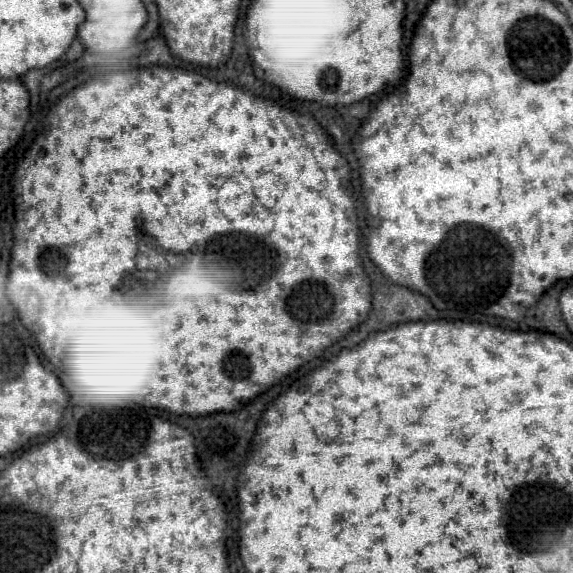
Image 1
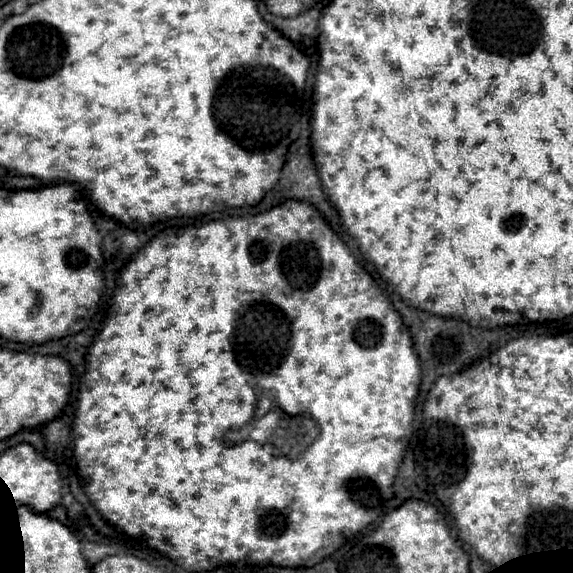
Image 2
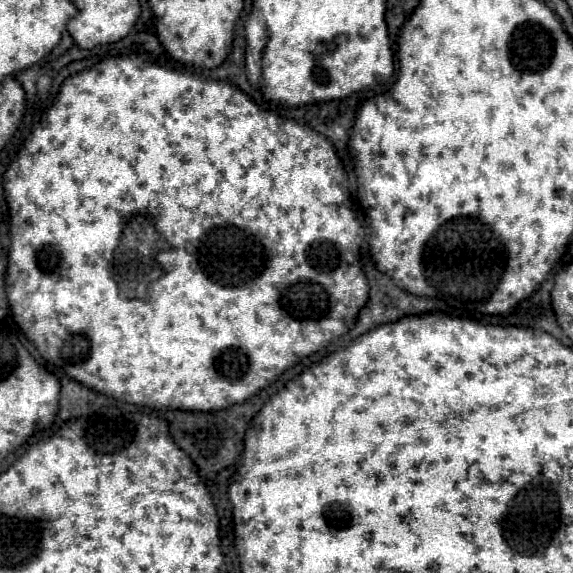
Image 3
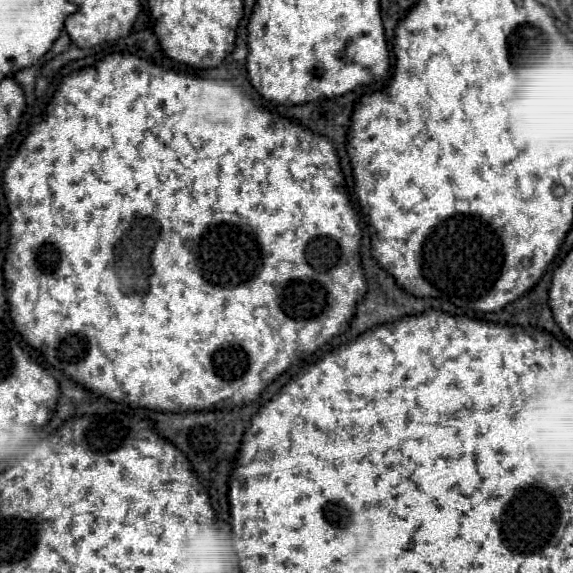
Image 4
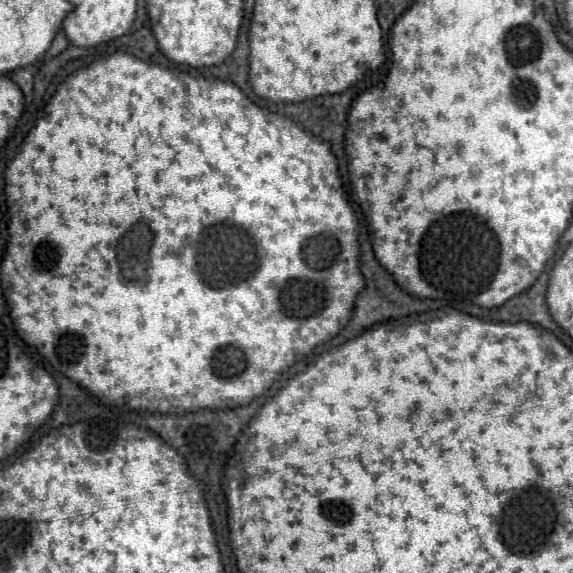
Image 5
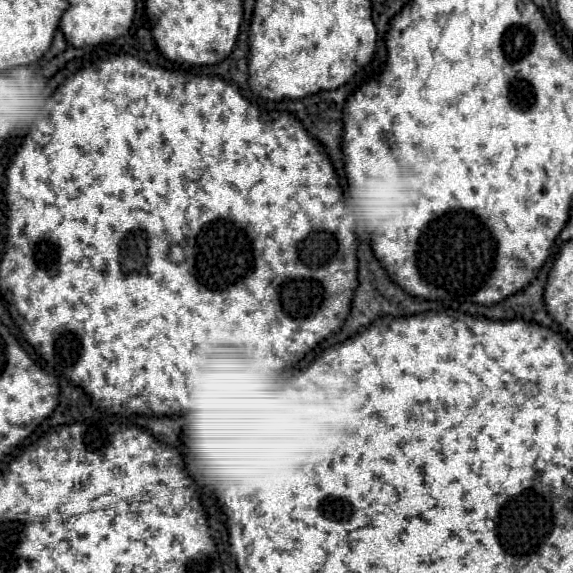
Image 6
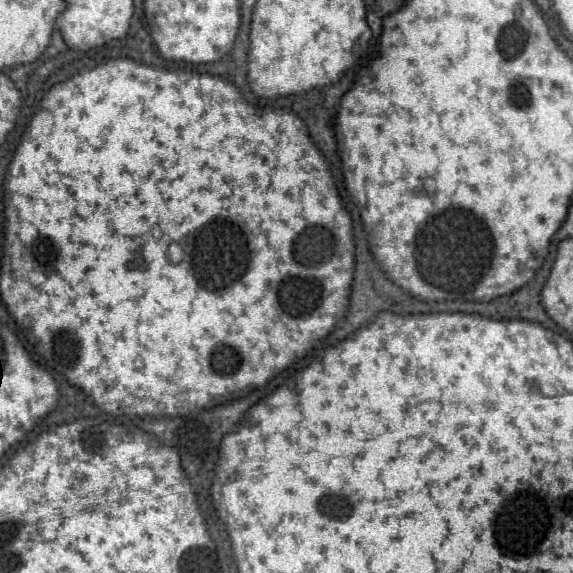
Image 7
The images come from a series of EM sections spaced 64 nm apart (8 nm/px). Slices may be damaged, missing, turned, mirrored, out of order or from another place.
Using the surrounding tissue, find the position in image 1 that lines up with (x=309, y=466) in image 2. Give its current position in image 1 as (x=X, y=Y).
(x=106, y=300)

